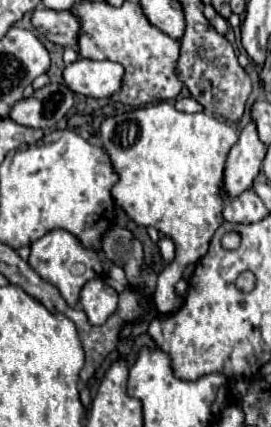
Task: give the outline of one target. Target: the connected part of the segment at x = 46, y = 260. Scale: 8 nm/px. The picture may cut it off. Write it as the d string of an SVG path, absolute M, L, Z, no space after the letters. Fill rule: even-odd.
M61 228L49 230L43 238L39 238L37 242L31 244L29 264L41 278L49 280L51 284L55 284L59 288L61 296L67 300L69 306L75 306L79 302L79 292L87 280L103 274L103 266L97 258L97 252L93 248L85 248L81 244L81 240L77 240L77 236L73 236Z

